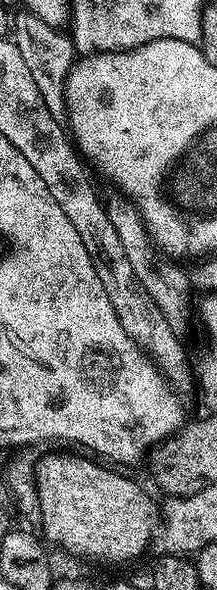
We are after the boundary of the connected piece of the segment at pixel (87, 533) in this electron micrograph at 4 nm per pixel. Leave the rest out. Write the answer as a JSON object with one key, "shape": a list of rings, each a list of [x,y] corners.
{"shape":[[[58,452],[55,456],[46,454],[37,464],[35,484],[38,487],[43,537],[51,545],[54,543],[74,556],[99,560],[102,564],[126,564],[144,555],[146,547],[151,547],[160,524],[159,505],[154,505],[153,498],[137,484],[136,479],[120,475],[113,467],[89,455],[78,455],[82,456],[69,456],[66,452]]]}

